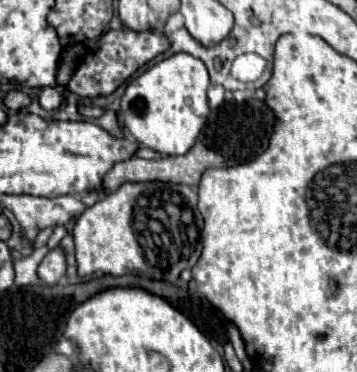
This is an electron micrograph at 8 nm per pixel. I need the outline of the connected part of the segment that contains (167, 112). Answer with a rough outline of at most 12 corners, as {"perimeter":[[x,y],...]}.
{"perimeter":[[182,52],[128,84],[120,122],[186,154],[210,112],[208,70]]}

